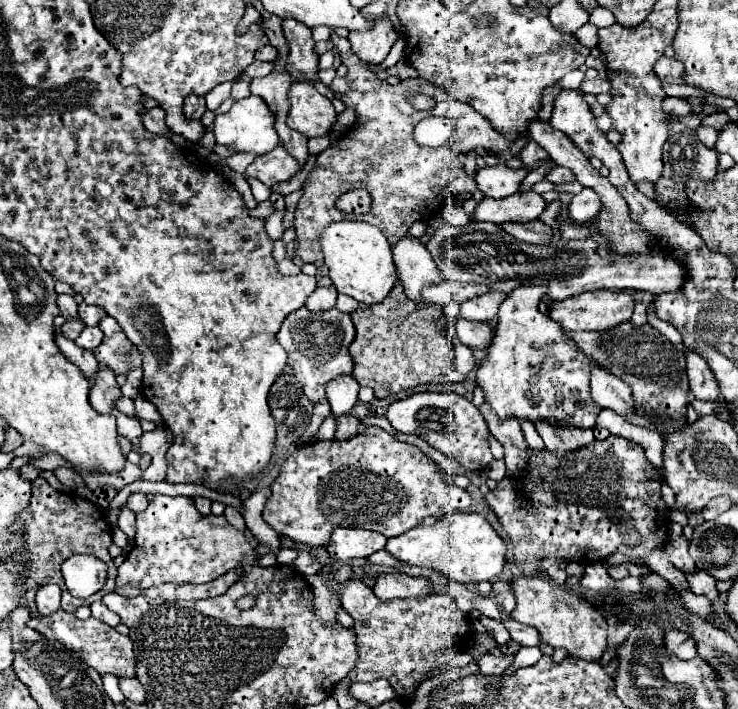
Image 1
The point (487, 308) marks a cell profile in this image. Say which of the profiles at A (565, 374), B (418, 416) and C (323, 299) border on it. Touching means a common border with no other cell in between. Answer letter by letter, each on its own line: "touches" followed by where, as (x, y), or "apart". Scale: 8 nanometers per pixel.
A: touches (499, 306)
B: apart
C: apart

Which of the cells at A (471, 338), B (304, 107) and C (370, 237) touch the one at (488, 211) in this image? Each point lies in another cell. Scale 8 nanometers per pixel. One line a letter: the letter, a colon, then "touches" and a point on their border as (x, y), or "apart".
A: apart
B: apart
C: apart

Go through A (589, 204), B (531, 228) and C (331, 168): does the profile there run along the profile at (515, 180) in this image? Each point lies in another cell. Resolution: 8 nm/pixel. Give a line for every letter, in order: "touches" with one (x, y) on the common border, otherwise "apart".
A: apart
B: apart
C: touches (475, 182)

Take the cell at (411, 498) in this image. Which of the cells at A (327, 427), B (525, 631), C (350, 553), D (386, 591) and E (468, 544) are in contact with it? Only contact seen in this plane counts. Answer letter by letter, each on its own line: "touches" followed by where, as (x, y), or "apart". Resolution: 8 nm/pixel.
A: touches (324, 439)
B: apart
C: touches (337, 528)
D: apart
E: touches (453, 512)

